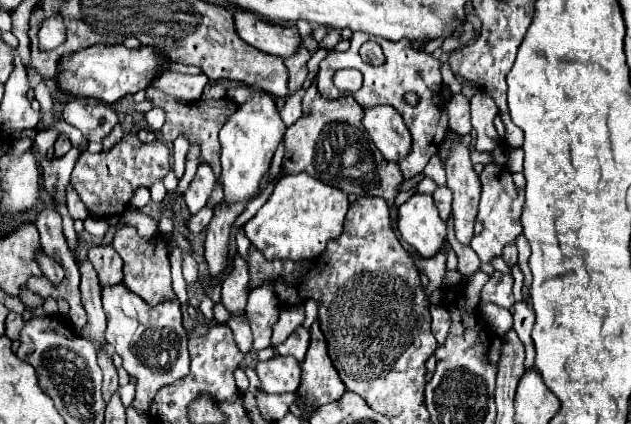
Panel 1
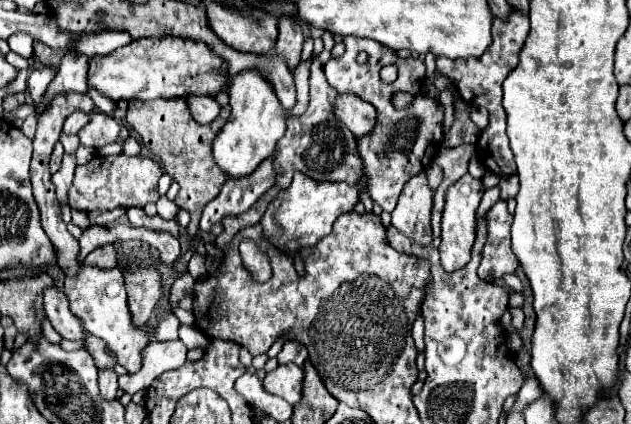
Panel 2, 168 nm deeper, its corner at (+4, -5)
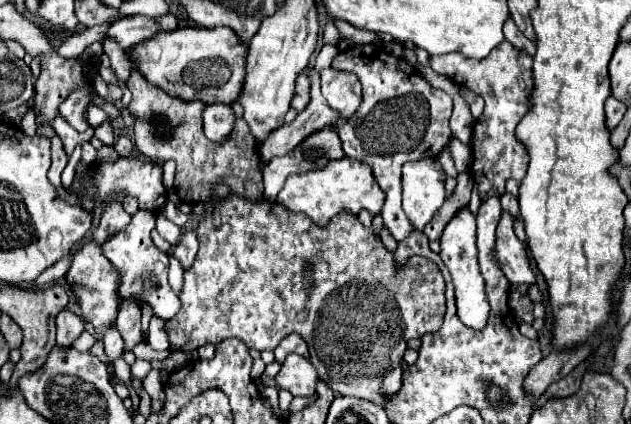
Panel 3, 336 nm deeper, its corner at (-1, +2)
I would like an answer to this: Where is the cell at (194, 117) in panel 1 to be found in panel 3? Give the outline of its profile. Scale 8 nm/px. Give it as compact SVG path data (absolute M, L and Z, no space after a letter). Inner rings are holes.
M131 70L127 86L133 94L131 104L127 110L135 120L135 146L151 160L175 160L177 174L175 174L175 190L187 204L197 202L211 202L219 204L225 198L213 194L213 186L225 184L229 186L229 196L239 196L251 202L263 200L263 176L259 168L259 154L257 142L251 138L247 124L243 118L235 118L235 126L231 134L223 142L211 142L203 134L203 102L187 102L181 98L173 98L163 90L149 86L147 80L141 78L137 70Z

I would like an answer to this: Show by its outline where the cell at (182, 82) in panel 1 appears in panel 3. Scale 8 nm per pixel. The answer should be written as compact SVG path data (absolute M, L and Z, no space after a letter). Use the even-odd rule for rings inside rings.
M211 104L203 110L203 122L205 122L205 134L209 140L223 140L235 122L235 114L231 106L227 104Z

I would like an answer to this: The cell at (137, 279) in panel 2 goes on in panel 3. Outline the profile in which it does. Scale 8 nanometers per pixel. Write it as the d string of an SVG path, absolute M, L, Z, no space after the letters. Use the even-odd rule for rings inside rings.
M125 300L121 304L119 316L117 316L117 330L125 340L125 350L131 350L135 344L143 340L141 306L137 304L137 300Z

